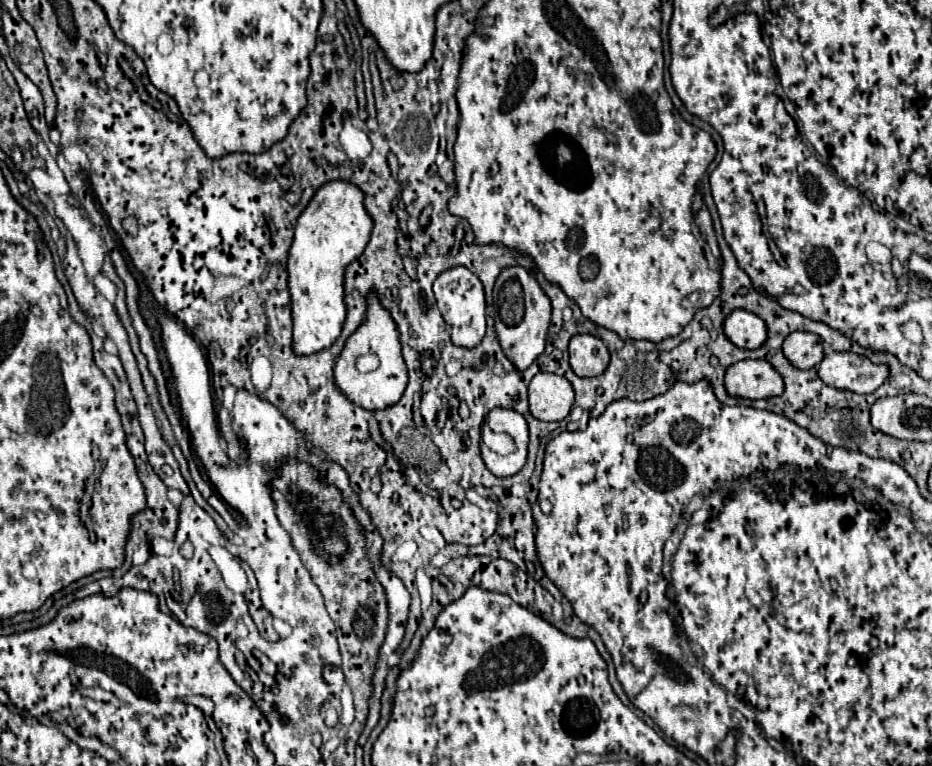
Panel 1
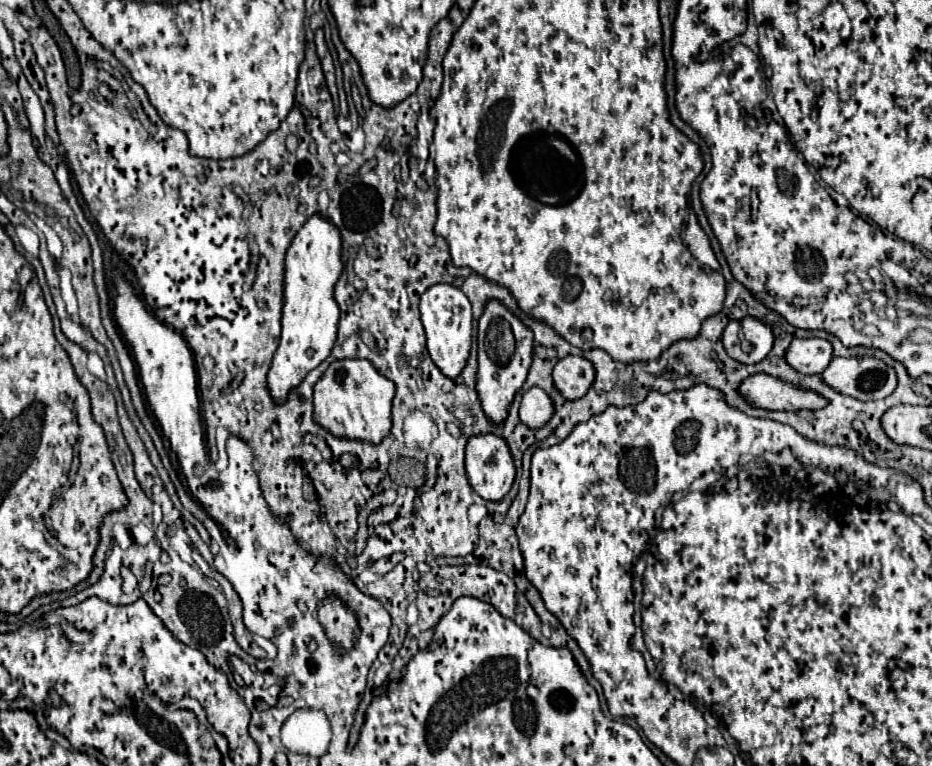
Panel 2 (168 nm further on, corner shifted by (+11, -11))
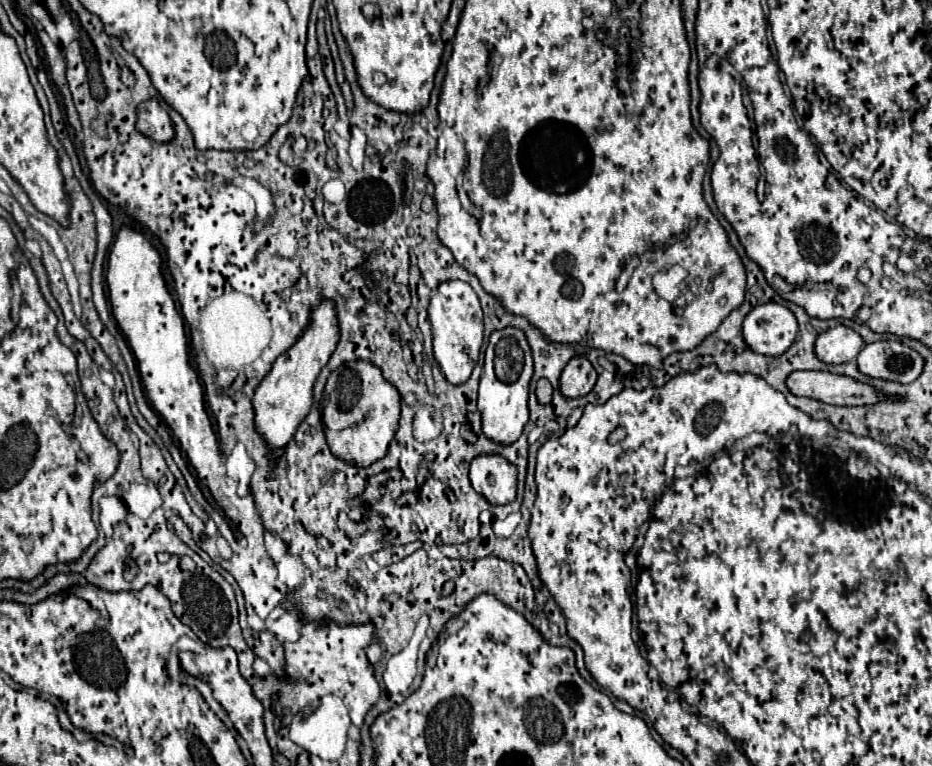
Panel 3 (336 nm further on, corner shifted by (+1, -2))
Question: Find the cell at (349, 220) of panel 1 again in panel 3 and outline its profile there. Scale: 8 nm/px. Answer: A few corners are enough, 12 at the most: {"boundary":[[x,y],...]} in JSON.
{"boundary":[[331,298],[253,396],[271,458],[313,402],[315,378],[339,342]]}

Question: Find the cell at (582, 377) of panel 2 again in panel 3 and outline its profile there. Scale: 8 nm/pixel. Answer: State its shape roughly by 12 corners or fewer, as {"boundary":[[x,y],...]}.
{"boundary":[[585,356],[571,358],[561,372],[567,398],[589,394],[597,372]]}

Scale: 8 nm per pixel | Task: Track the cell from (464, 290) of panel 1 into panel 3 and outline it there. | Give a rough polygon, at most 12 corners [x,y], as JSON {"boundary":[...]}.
{"boundary":[[463,280],[431,292],[433,354],[451,384],[471,376],[483,311]]}

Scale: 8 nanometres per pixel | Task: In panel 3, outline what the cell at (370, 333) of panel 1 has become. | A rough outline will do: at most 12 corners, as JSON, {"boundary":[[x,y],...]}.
{"boundary":[[373,362],[327,378],[337,458],[369,466],[397,432],[401,394]]}

